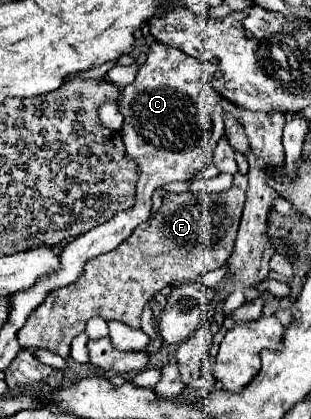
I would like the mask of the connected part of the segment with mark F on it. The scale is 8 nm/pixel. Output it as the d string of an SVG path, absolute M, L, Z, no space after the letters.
M234 174L234 186L220 194L168 194L160 210L136 226L132 236L116 250L88 260L84 274L76 282L48 294L18 332L20 346L44 348L68 358L72 338L84 332L86 320L92 316L104 320L116 318L132 328L140 328L140 316L150 296L158 294L164 286L188 282L220 268L232 254L246 200L246 186L248 178Z

